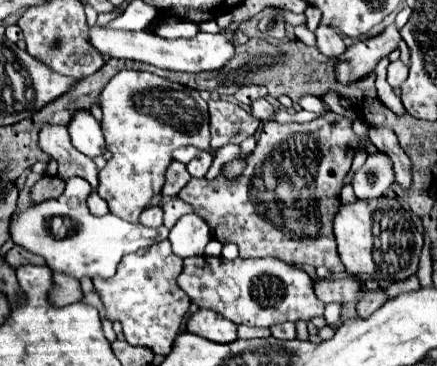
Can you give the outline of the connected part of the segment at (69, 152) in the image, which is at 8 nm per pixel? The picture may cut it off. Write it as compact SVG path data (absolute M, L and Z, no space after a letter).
M44 127L44 131L40 131L40 147L58 161L58 177L62 181L82 177L92 185L92 191L98 189L98 169L94 161L72 147L66 127Z

